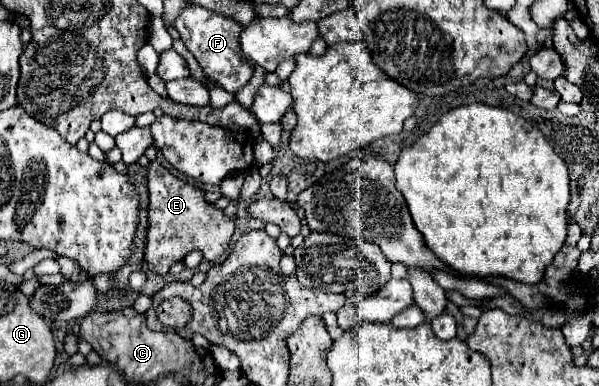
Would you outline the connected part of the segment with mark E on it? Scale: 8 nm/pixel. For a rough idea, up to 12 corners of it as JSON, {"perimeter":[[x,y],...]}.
{"perimeter":[[148,164],[144,264],[226,254],[232,220],[204,192]]}

